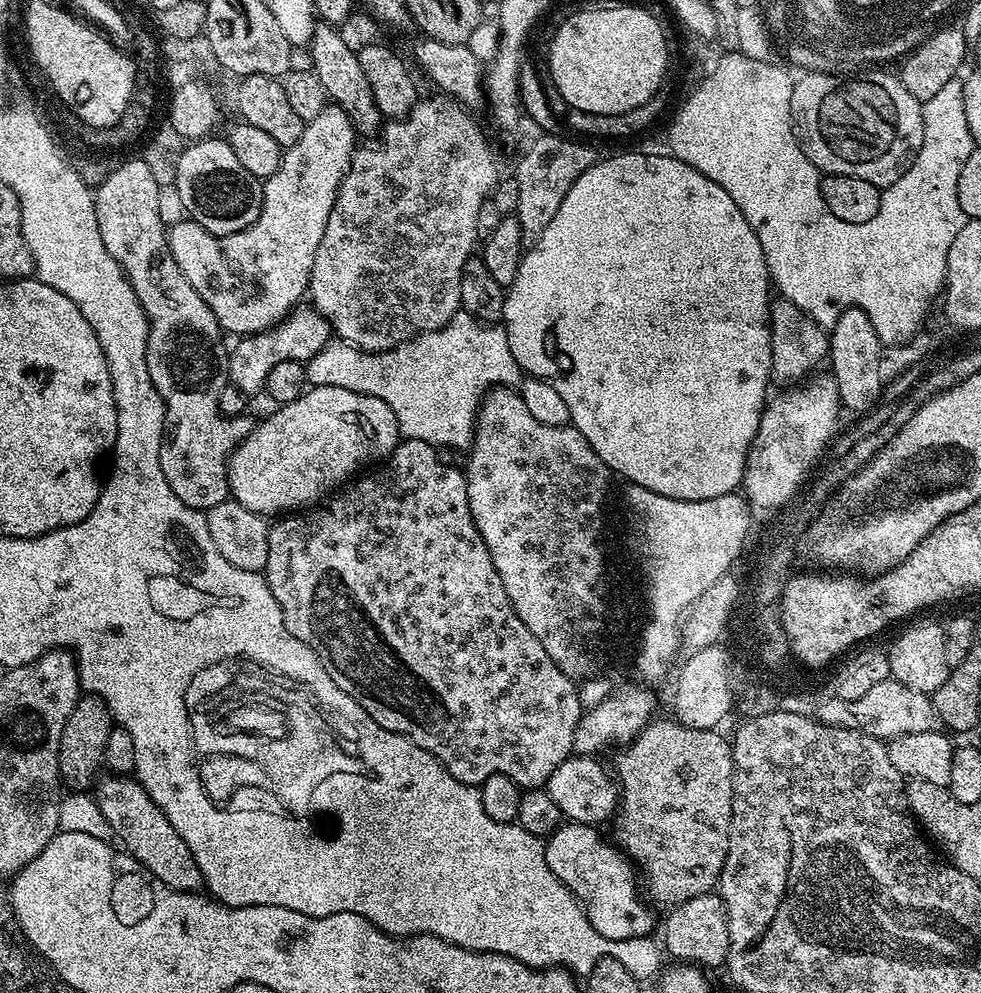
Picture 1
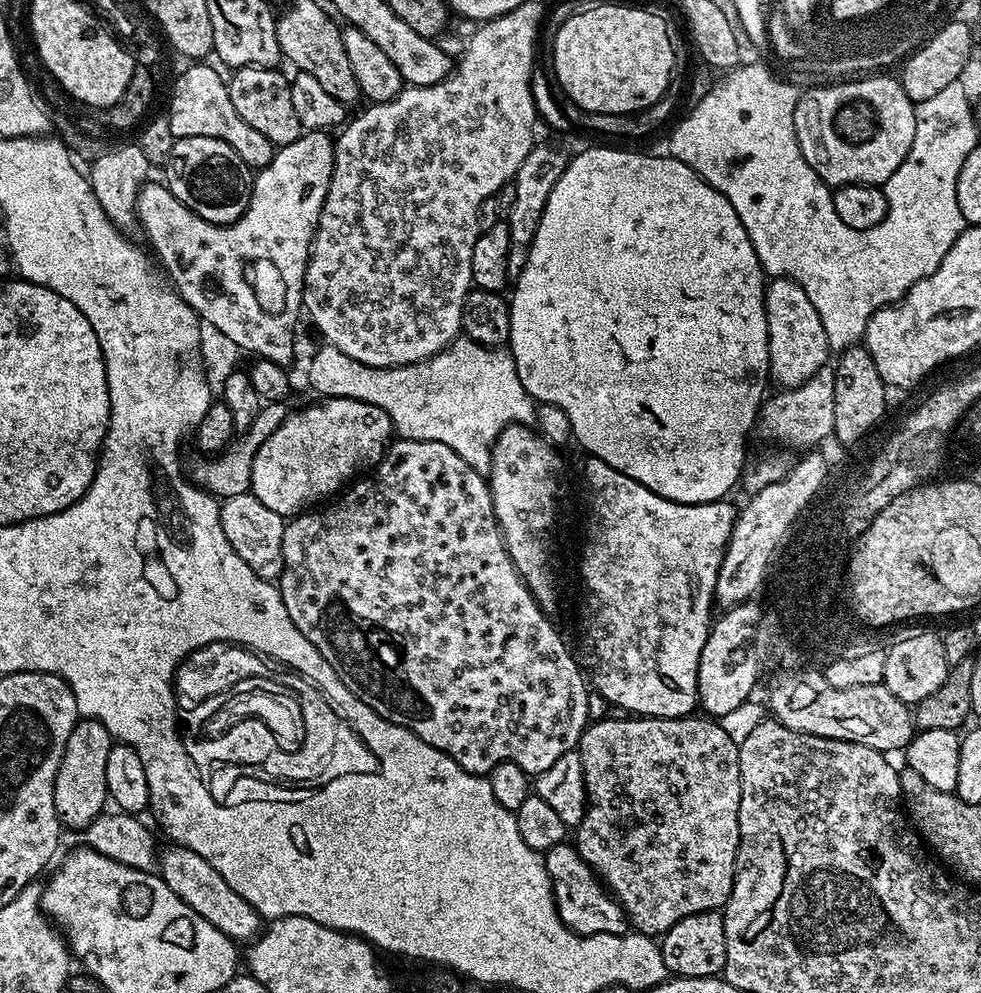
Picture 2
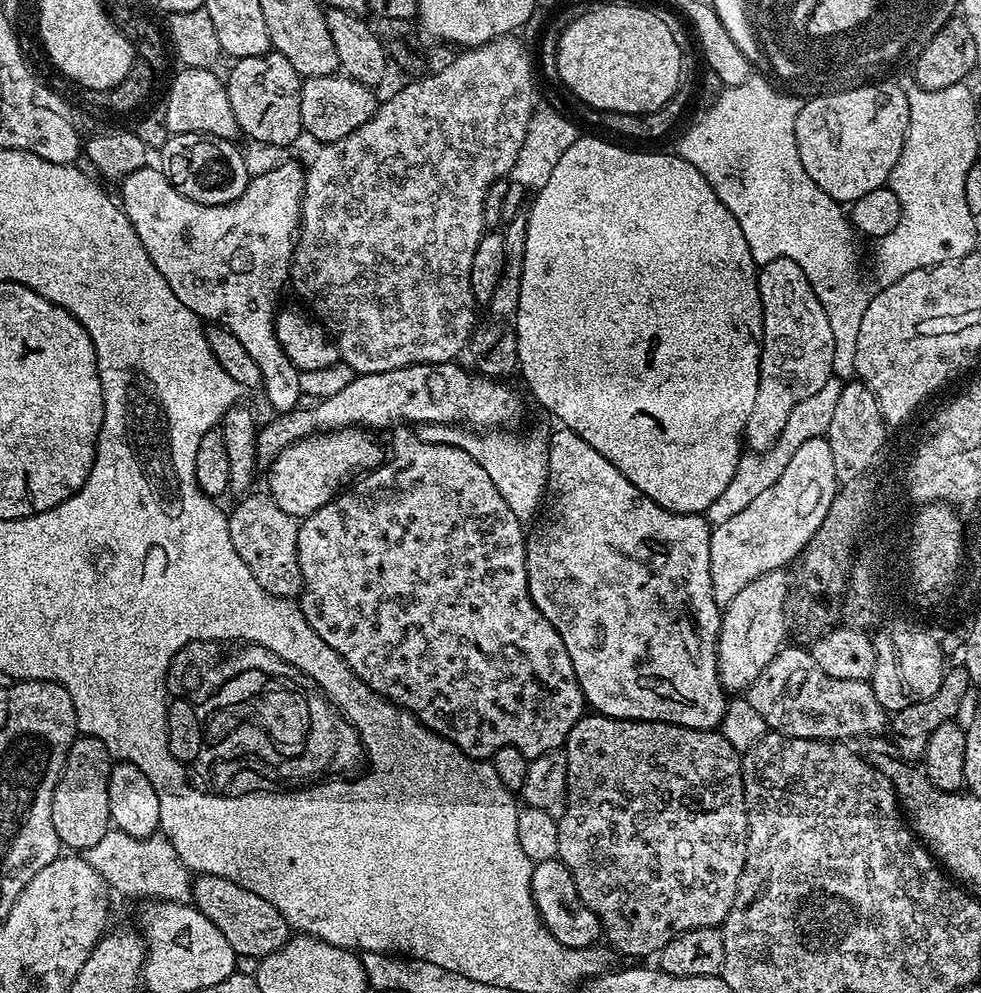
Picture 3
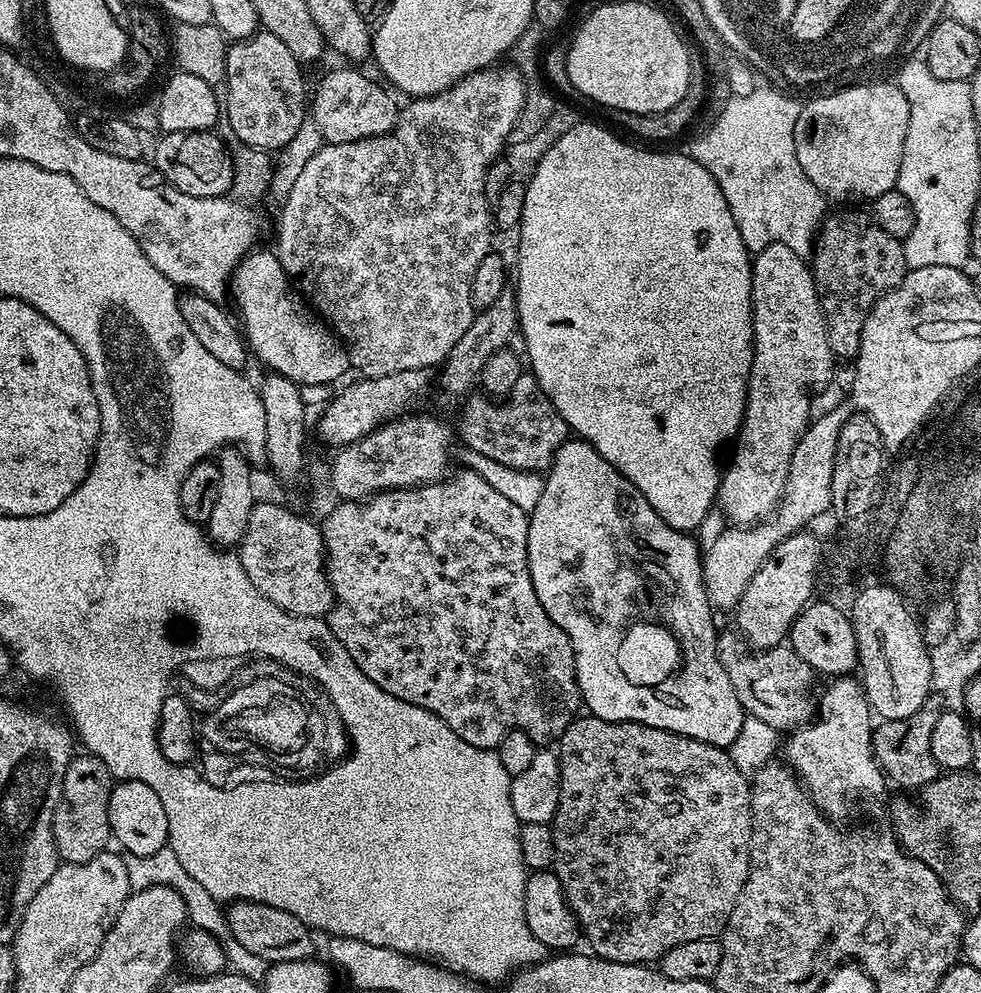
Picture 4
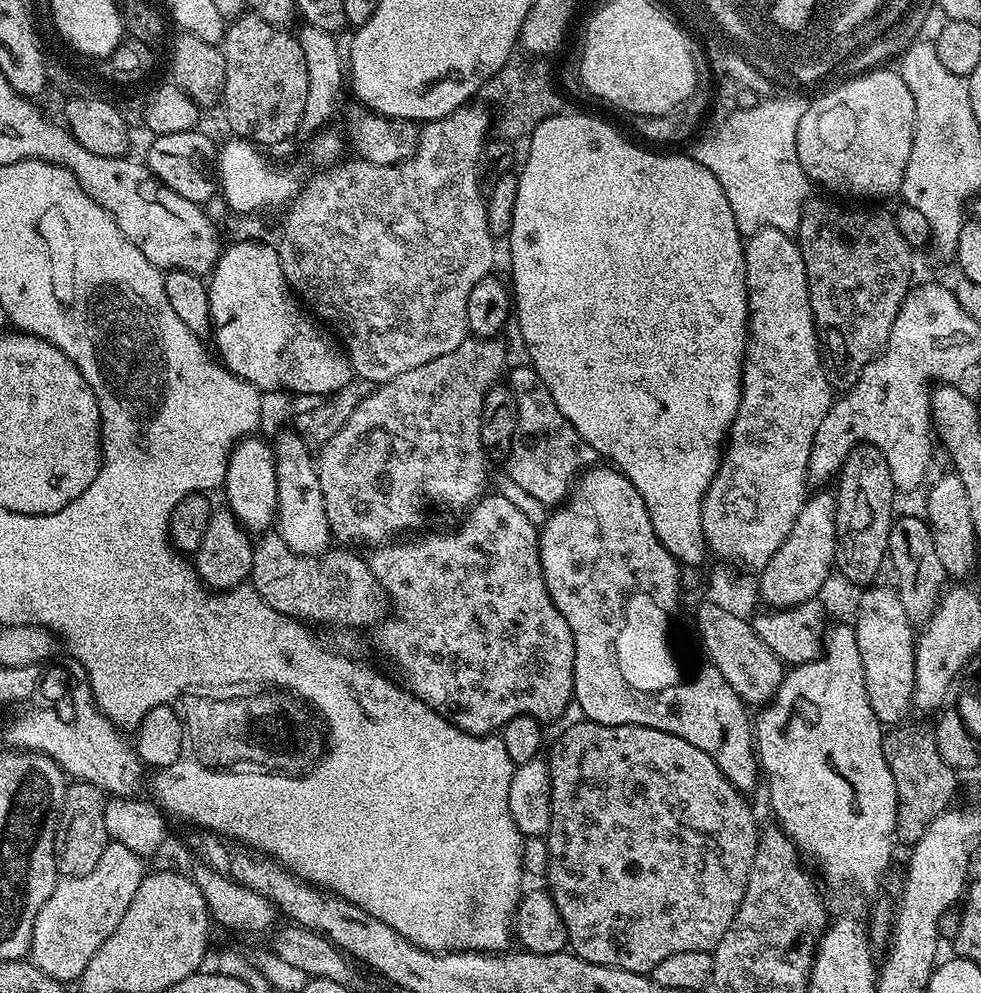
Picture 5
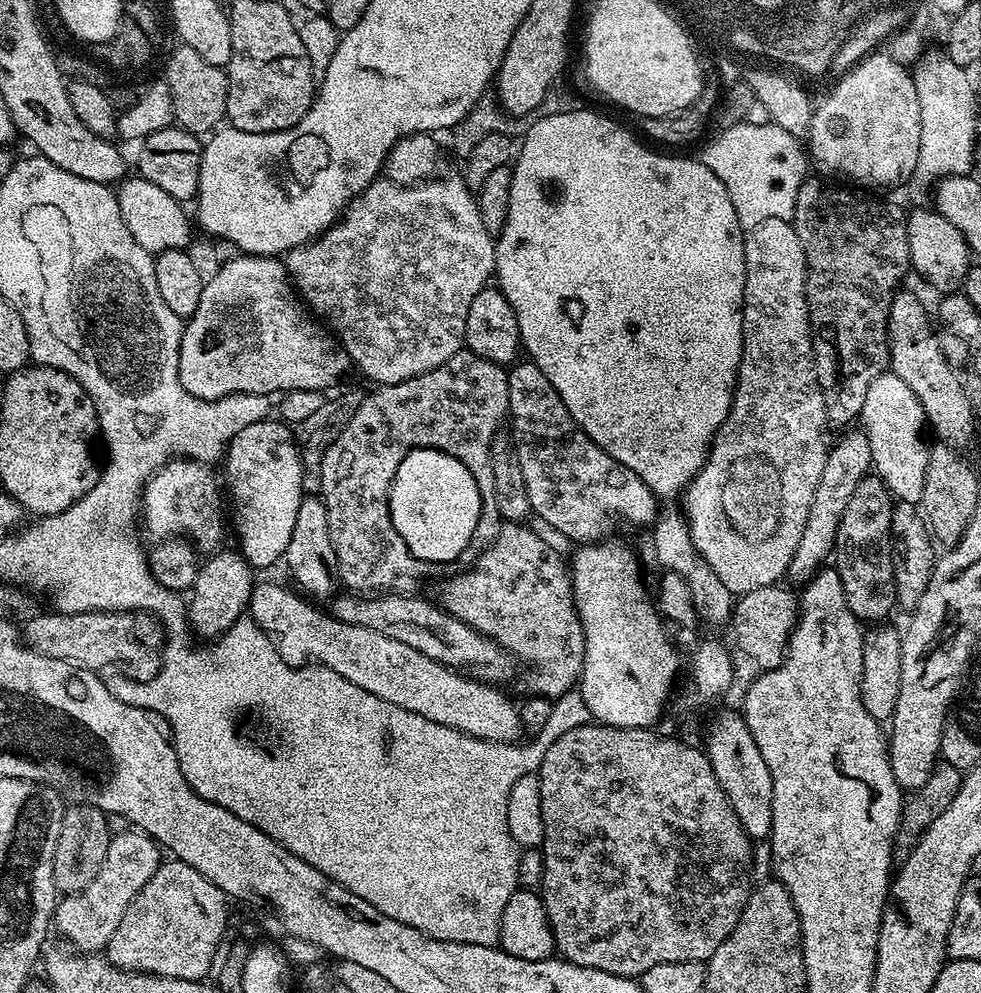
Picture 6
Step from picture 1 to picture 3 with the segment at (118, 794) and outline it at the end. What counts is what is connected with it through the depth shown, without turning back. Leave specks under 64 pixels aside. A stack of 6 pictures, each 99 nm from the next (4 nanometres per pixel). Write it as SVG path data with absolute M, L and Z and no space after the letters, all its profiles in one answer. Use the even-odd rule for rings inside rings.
M200 874L192 881L191 903L199 908L218 930L222 930L222 938L230 942L230 946L239 956L255 956L263 958L274 954L274 950L282 947L290 939L290 929L286 918L266 902L266 898L258 898L250 890L230 882L226 878L218 878Z

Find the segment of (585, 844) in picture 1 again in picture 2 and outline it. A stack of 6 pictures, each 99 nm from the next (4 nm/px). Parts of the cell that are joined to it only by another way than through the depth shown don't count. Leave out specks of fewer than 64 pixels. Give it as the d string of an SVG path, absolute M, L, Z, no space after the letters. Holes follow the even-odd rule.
M565 842L543 853L544 865L552 883L552 893L558 914L571 932L580 936L594 934L621 935L626 928L626 917L616 897L604 887L592 867L580 857L571 843Z

